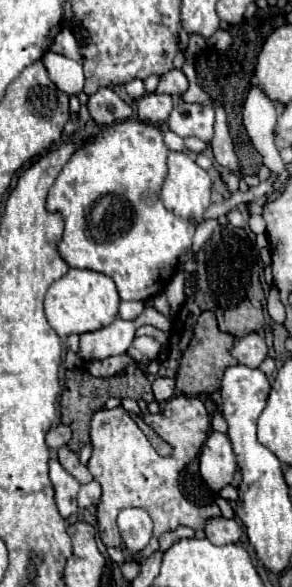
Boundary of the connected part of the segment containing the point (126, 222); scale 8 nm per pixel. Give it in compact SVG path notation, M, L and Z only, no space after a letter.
M137 119L113 123L105 131L97 133L93 141L87 141L83 149L71 155L49 191L47 209L59 211L65 219L65 231L59 243L61 257L69 267L91 269L111 277L123 301L145 301L163 293L177 271L179 255L191 247L199 225L193 219L173 215L159 199L157 191L161 191L167 175L167 155L169 149L165 147L163 133L159 129Z

